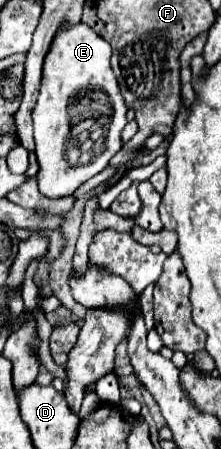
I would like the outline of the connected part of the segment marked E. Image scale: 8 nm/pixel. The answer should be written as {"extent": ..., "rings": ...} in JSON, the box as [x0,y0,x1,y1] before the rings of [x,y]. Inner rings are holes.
{"extent":[32,24,128,198],"rings":[[[76,24],[68,30],[60,30],[50,46],[50,52],[44,60],[42,88],[39,90],[36,106],[34,106],[34,116],[32,116],[36,156],[38,156],[38,166],[40,166],[36,180],[38,180],[38,190],[46,198],[72,196],[86,180],[102,172],[108,166],[110,158],[122,148],[120,132],[126,126],[128,108],[120,94],[118,80],[110,68],[110,56],[112,56],[110,44],[86,24]],[[80,90],[106,92],[108,102],[112,102],[112,122],[108,122],[108,130],[104,130],[104,146],[100,146],[100,150],[92,150],[92,154],[84,154],[84,166],[66,166],[66,138],[70,140],[70,136],[74,138],[84,130],[88,130],[88,138],[94,138],[96,120],[80,118],[82,114],[72,114],[72,106],[68,106],[74,100],[74,94],[78,94]],[[72,122],[74,122],[74,128],[72,128]]]}

